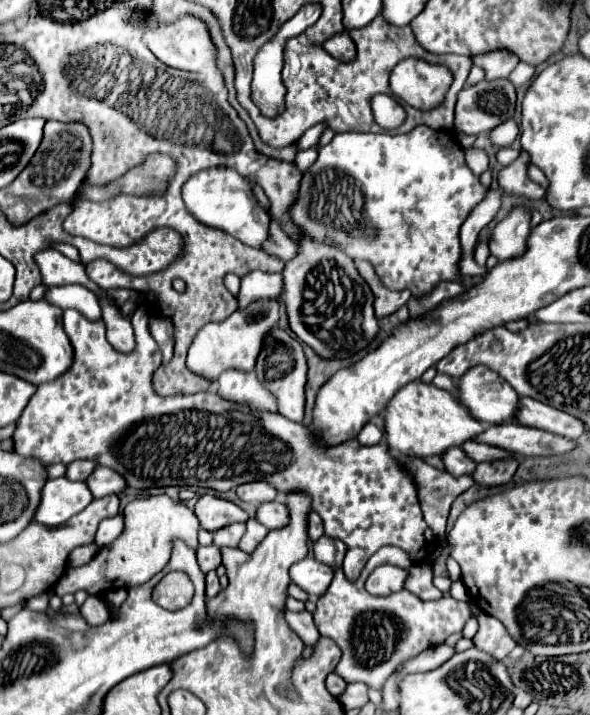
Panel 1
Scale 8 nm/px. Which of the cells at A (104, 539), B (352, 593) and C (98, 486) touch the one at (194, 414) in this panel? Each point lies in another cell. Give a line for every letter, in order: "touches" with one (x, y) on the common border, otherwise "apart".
A: apart
B: touches (367, 558)
C: touches (115, 471)

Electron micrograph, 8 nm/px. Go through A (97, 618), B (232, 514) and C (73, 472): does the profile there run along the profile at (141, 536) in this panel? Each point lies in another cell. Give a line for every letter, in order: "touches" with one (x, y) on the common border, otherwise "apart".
A: touches (96, 595)
B: touches (197, 517)
C: apart

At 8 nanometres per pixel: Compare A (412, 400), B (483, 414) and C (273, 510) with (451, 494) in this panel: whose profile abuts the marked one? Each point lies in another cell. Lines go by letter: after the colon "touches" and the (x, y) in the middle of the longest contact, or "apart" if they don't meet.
A: touches (409, 457)
B: apart
C: apart

